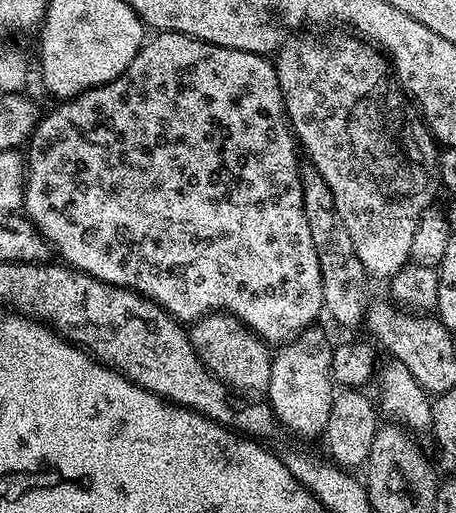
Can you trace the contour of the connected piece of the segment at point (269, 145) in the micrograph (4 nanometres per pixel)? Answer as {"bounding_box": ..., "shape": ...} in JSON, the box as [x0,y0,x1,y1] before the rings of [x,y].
{"bounding_box":[22,31,324,347],"shape":[[[162,31],[162,32],[159,32],[159,33],[158,33],[158,34],[157,34],[157,35],[154,35],[154,38],[152,38],[152,39],[151,39],[151,41],[150,41],[150,38],[149,38],[149,40],[147,40],[147,41],[146,41],[146,42],[145,42],[145,44],[143,44],[143,46],[142,46],[142,49],[141,49],[141,50],[140,50],[140,52],[138,52],[138,54],[137,54],[137,55],[136,55],[136,59],[132,59],[132,63],[131,63],[131,64],[130,64],[130,65],[129,65],[129,66],[128,66],[128,67],[127,67],[127,69],[125,69],[125,70],[124,70],[124,72],[122,72],[122,73],[121,73],[121,74],[120,74],[120,76],[119,76],[119,77],[117,77],[117,78],[116,78],[116,79],[112,79],[112,80],[111,80],[111,81],[109,81],[109,82],[108,82],[108,83],[104,83],[104,84],[103,84],[103,85],[101,85],[101,86],[100,86],[100,87],[96,87],[96,88],[95,88],[95,89],[89,89],[89,90],[88,90],[88,91],[84,91],[84,92],[83,92],[83,93],[81,93],[81,94],[80,94],[80,96],[79,96],[79,97],[71,97],[71,98],[69,98],[69,99],[66,99],[66,100],[63,100],[63,101],[62,101],[62,102],[61,102],[61,104],[59,104],[59,105],[62,105],[62,106],[60,106],[60,107],[59,107],[59,109],[54,109],[54,110],[52,110],[52,111],[51,111],[51,113],[50,113],[50,114],[48,114],[48,115],[47,115],[47,117],[46,117],[46,114],[45,114],[45,116],[43,116],[43,117],[42,117],[42,118],[41,118],[41,120],[39,120],[39,122],[38,122],[38,125],[37,125],[37,126],[36,126],[36,128],[34,128],[34,131],[33,131],[33,133],[31,133],[31,135],[30,135],[30,140],[29,140],[29,142],[28,142],[28,148],[27,148],[27,149],[26,149],[26,150],[25,150],[25,153],[24,153],[24,160],[25,160],[25,163],[26,163],[26,190],[25,190],[25,191],[23,191],[23,192],[22,192],[22,209],[23,209],[23,210],[24,210],[24,216],[25,216],[25,218],[26,218],[26,220],[27,220],[27,221],[31,221],[31,222],[32,222],[32,223],[33,223],[33,225],[35,225],[35,227],[36,227],[36,228],[37,228],[37,229],[38,229],[38,231],[39,231],[39,233],[41,233],[41,234],[42,234],[42,238],[44,238],[44,240],[46,240],[46,242],[48,242],[48,243],[49,243],[49,244],[50,244],[50,245],[51,245],[51,246],[52,246],[52,249],[53,249],[53,252],[54,252],[54,253],[55,253],[55,254],[57,254],[57,256],[58,256],[58,253],[59,253],[59,255],[60,255],[60,256],[62,256],[62,257],[63,257],[63,258],[62,258],[62,257],[59,257],[59,258],[61,258],[61,260],[62,260],[62,261],[63,261],[63,262],[65,262],[65,264],[66,264],[66,265],[67,265],[67,266],[69,266],[69,268],[71,268],[71,269],[78,269],[78,270],[79,270],[79,272],[81,272],[81,273],[87,273],[87,275],[89,275],[89,276],[90,276],[90,277],[95,277],[95,278],[96,278],[96,279],[100,279],[100,280],[101,280],[101,281],[103,281],[103,282],[104,282],[104,283],[108,283],[108,284],[109,284],[109,285],[115,285],[115,286],[116,286],[116,287],[124,287],[124,288],[125,288],[125,289],[131,289],[131,290],[132,290],[132,292],[133,292],[133,293],[139,293],[139,294],[140,294],[140,295],[141,295],[141,297],[147,297],[147,299],[149,299],[149,300],[150,300],[150,301],[155,301],[155,302],[156,302],[156,303],[157,303],[157,304],[158,304],[158,306],[160,306],[160,308],[161,308],[161,309],[163,309],[163,311],[164,311],[164,312],[166,312],[166,313],[171,313],[171,314],[172,314],[172,315],[173,315],[173,316],[174,316],[174,317],[175,317],[175,319],[176,319],[176,320],[178,320],[178,321],[181,321],[181,322],[183,322],[183,323],[193,323],[193,322],[195,322],[195,321],[201,321],[201,320],[202,320],[202,318],[204,318],[204,317],[207,317],[207,316],[208,316],[208,314],[209,314],[209,313],[216,313],[216,312],[219,312],[219,311],[221,311],[221,312],[223,312],[223,313],[230,313],[230,314],[232,314],[232,316],[234,316],[234,317],[235,317],[235,319],[236,319],[236,320],[238,320],[238,321],[241,321],[241,322],[242,322],[242,324],[244,324],[244,325],[246,325],[246,326],[248,326],[248,327],[249,327],[249,329],[250,329],[250,330],[251,330],[251,331],[252,331],[252,332],[253,332],[253,333],[254,333],[254,334],[256,334],[256,335],[257,335],[257,336],[258,336],[258,337],[260,337],[260,338],[262,338],[262,340],[263,340],[263,341],[265,341],[265,342],[267,342],[267,343],[269,343],[269,344],[270,344],[270,345],[271,345],[271,346],[274,346],[274,347],[278,347],[278,346],[281,346],[281,345],[282,345],[282,344],[283,344],[283,343],[285,343],[285,342],[290,342],[290,341],[292,341],[292,340],[293,340],[293,339],[294,339],[294,338],[295,338],[295,337],[296,337],[296,336],[297,336],[297,335],[298,335],[298,334],[299,334],[299,333],[303,333],[303,332],[305,332],[305,330],[306,330],[306,329],[308,329],[308,328],[310,328],[310,327],[311,327],[311,326],[313,326],[313,325],[314,325],[314,324],[315,324],[315,322],[317,322],[317,321],[318,321],[318,320],[316,320],[316,319],[317,319],[317,317],[318,317],[318,316],[320,316],[320,315],[321,315],[321,316],[323,316],[323,313],[324,313],[324,306],[323,306],[323,303],[322,303],[322,280],[321,280],[321,279],[320,279],[320,263],[319,263],[319,262],[318,262],[318,260],[317,260],[317,259],[316,259],[316,247],[312,247],[312,234],[310,234],[310,232],[308,232],[308,219],[307,219],[307,218],[306,218],[306,217],[305,217],[305,215],[304,215],[304,191],[303,191],[303,190],[302,190],[302,165],[301,165],[301,164],[300,164],[300,160],[299,160],[299,161],[298,161],[298,153],[299,153],[299,157],[300,157],[300,149],[299,149],[299,146],[298,146],[298,145],[297,145],[297,144],[296,144],[296,138],[295,138],[295,136],[294,136],[294,131],[293,131],[293,129],[291,129],[291,128],[290,128],[290,122],[289,122],[289,120],[288,120],[288,118],[287,118],[287,115],[286,115],[286,100],[285,100],[285,99],[283,99],[283,98],[282,98],[282,88],[281,88],[281,87],[280,87],[280,83],[279,83],[279,82],[278,82],[278,72],[277,72],[277,71],[276,71],[276,70],[274,70],[274,67],[273,67],[273,64],[271,64],[271,62],[270,62],[270,61],[269,61],[269,60],[267,60],[267,58],[266,58],[266,57],[265,57],[265,56],[263,56],[263,54],[260,54],[260,53],[249,53],[249,52],[248,52],[248,51],[240,51],[240,50],[239,50],[239,49],[229,49],[229,48],[228,48],[228,47],[220,47],[220,46],[219,46],[219,45],[213,45],[213,44],[212,44],[212,43],[208,43],[208,42],[207,42],[207,41],[198,41],[198,40],[197,40],[197,39],[196,39],[196,38],[195,38],[195,37],[190,37],[190,36],[188,36],[188,34],[186,34],[186,33],[171,33],[171,32],[169,32],[169,31]]]}

